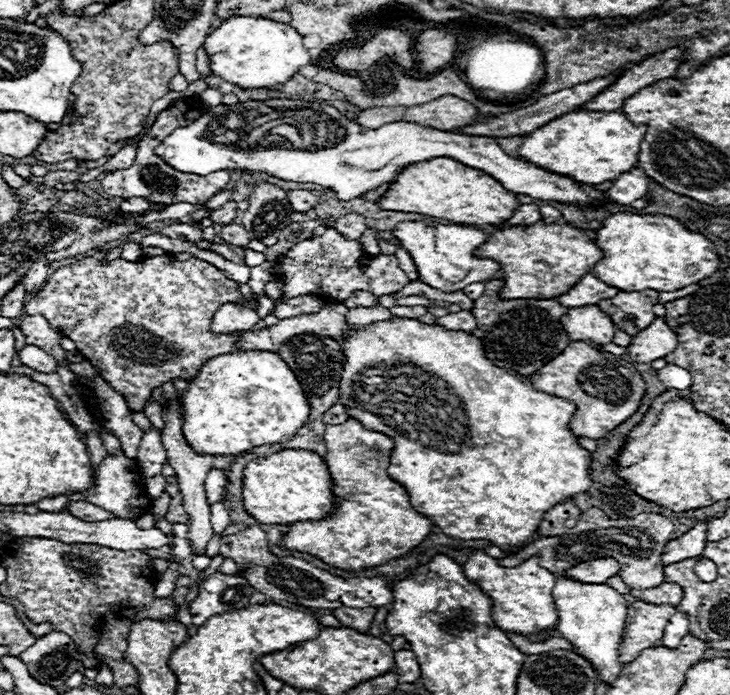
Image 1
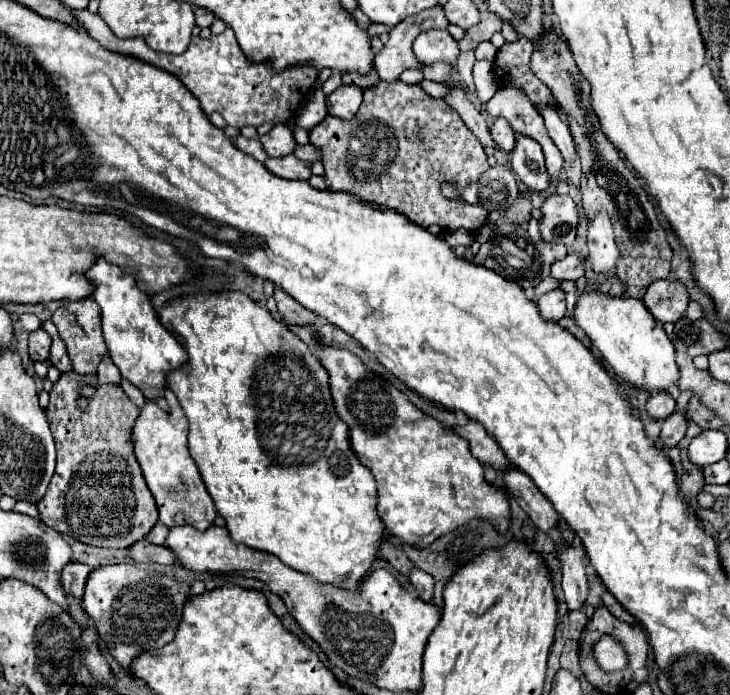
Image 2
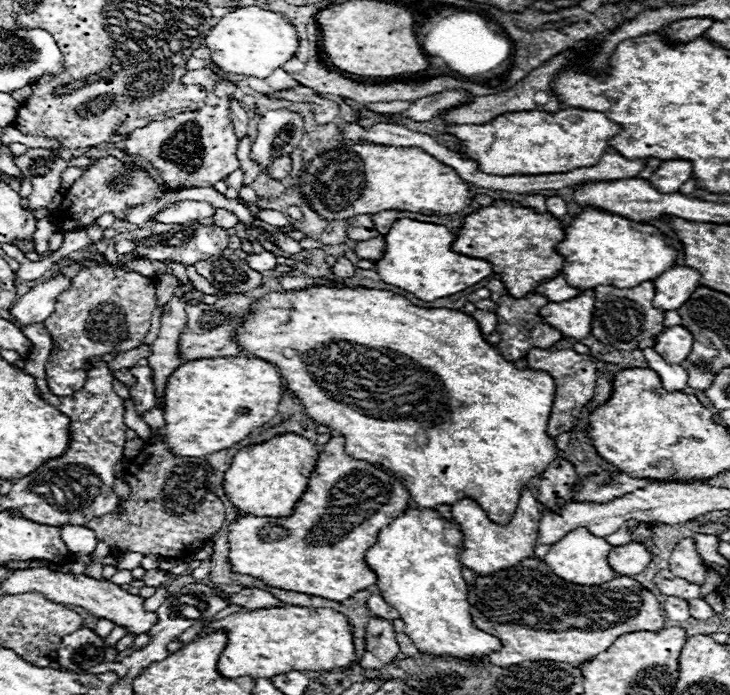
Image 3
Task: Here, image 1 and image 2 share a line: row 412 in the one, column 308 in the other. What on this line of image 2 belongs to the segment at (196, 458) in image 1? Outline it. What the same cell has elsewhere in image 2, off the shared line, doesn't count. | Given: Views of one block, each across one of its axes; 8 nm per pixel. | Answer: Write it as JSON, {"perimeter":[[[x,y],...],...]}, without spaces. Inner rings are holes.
{"perimeter":[[[284,156],[284,158],[268,158],[266,160],[266,168],[280,176],[280,178],[288,178],[288,180],[308,180],[312,176],[312,164],[298,160],[296,156]]]}

